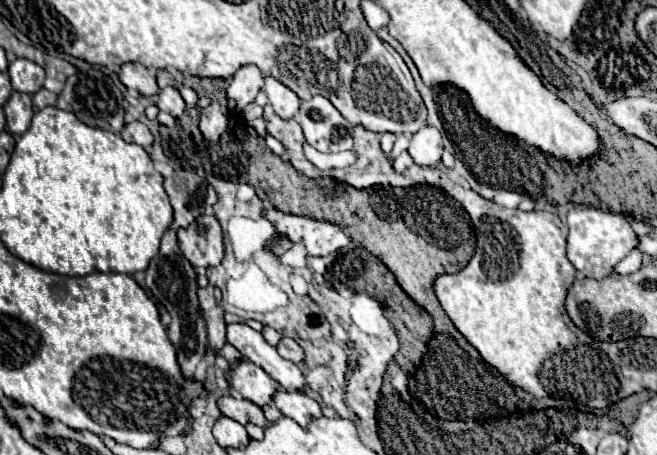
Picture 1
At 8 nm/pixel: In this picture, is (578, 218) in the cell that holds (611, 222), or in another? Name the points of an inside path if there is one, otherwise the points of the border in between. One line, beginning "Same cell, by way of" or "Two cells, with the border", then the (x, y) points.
Same cell, by way of (584, 214)

